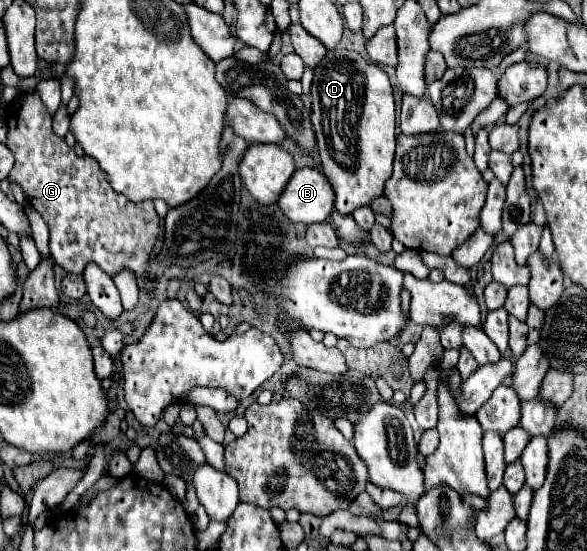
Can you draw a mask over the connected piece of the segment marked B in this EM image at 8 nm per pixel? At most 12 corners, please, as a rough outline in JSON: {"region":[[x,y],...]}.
{"region":[[301,168],[277,206],[291,222],[323,222],[335,194],[327,176]]}

